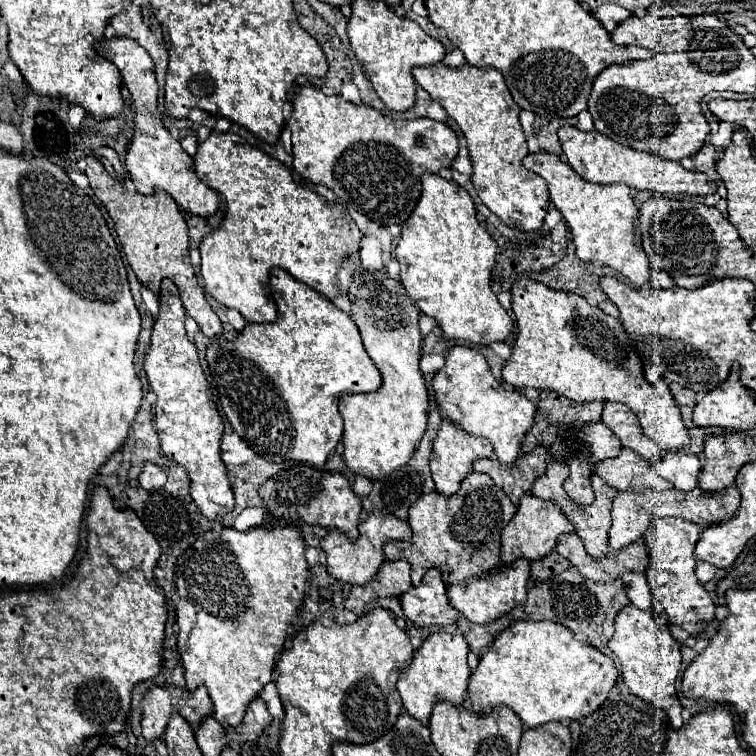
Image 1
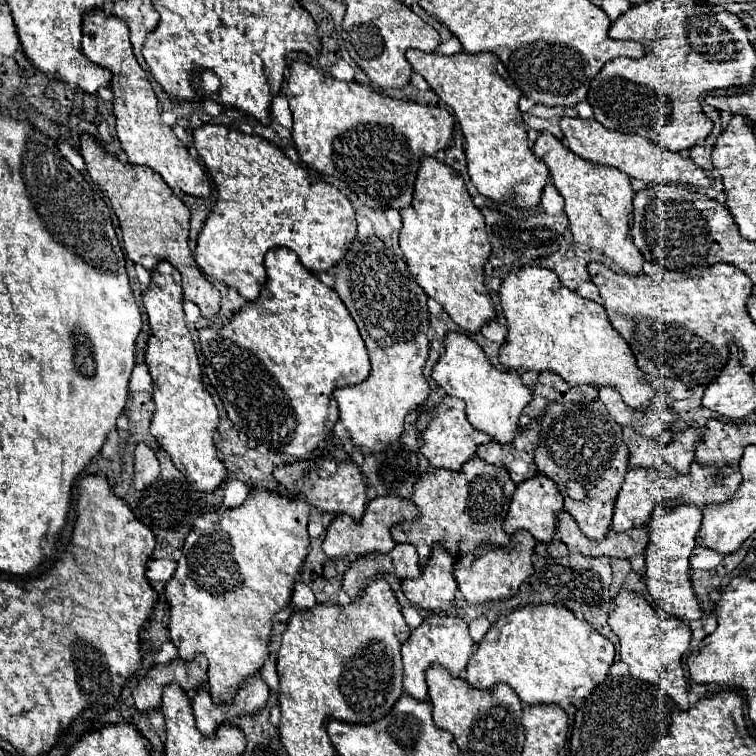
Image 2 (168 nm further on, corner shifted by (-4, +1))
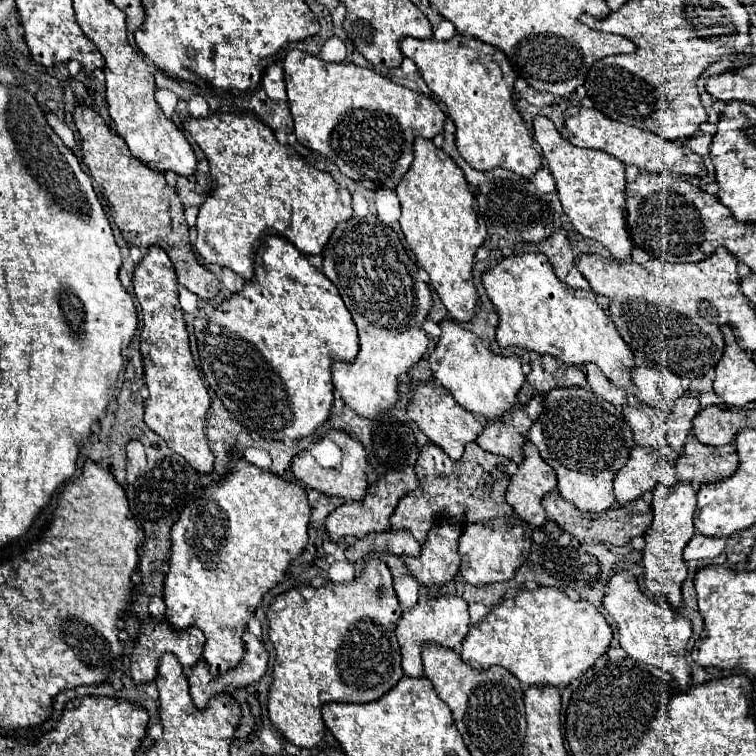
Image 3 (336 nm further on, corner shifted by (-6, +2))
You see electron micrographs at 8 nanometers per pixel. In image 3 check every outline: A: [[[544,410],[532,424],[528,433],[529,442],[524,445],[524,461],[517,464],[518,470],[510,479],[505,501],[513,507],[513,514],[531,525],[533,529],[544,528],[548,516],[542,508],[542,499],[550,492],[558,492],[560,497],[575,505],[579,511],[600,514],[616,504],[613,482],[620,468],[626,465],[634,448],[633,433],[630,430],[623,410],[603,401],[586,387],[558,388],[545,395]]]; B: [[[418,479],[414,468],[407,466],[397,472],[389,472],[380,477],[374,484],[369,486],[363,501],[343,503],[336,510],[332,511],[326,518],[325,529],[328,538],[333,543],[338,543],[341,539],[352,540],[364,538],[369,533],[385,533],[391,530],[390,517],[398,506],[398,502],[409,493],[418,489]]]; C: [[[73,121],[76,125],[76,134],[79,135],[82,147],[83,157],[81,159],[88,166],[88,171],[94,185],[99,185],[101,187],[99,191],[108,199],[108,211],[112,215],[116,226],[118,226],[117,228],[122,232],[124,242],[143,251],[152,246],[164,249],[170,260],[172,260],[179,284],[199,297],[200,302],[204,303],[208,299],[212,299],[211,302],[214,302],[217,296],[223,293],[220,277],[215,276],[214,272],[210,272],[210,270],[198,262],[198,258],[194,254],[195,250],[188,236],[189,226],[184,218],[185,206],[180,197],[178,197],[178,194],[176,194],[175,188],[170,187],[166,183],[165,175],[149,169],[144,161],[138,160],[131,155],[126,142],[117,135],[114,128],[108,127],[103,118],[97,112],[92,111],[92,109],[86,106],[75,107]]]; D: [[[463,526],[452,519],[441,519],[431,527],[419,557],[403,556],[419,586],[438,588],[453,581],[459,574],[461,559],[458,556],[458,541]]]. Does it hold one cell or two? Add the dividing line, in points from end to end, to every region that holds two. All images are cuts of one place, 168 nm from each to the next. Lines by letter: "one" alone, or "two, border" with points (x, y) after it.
A: two, border (529, 442), (537, 449), (539, 456), (555, 473), (557, 491)
B: one
C: one
D: one

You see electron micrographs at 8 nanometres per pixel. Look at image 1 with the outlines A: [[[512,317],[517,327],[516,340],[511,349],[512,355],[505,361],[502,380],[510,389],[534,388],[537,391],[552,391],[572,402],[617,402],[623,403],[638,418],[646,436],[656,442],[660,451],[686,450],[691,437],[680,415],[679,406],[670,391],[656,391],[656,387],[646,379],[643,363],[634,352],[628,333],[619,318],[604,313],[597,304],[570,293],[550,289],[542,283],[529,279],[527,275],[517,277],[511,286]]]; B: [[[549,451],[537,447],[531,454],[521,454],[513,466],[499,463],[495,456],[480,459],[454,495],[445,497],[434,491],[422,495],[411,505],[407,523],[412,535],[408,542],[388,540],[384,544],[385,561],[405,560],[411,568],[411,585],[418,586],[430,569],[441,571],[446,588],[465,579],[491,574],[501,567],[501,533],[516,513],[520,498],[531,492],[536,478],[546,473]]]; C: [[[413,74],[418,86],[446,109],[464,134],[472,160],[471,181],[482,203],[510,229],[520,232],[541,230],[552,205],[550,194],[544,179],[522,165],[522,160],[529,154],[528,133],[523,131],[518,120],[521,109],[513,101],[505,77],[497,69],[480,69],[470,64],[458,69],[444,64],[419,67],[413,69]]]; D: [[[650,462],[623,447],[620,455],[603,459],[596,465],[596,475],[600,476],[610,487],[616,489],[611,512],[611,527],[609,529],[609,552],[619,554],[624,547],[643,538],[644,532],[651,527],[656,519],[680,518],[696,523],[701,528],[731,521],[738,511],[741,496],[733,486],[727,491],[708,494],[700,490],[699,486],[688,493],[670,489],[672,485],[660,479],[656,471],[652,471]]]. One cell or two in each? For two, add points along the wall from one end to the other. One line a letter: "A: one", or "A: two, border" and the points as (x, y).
A: one
B: two, border (473, 472), (477, 471), (486, 474), (516, 506)
C: one
D: two, border (669, 489), (646, 487), (644, 489), (628, 489), (617, 492)

